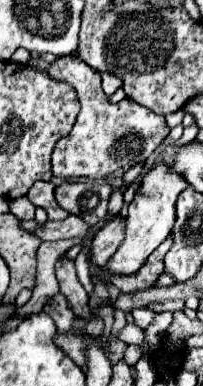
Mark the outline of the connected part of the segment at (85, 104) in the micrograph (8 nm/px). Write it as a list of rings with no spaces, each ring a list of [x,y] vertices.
[[[61,56],[55,64],[43,60],[29,60],[31,66],[49,72],[49,76],[69,82],[79,96],[81,110],[77,114],[75,126],[69,136],[61,138],[53,150],[53,176],[61,178],[121,178],[131,166],[145,162],[155,148],[167,138],[169,128],[165,118],[151,112],[149,108],[125,98],[119,104],[109,102],[101,88],[101,74],[89,68],[77,56]]]

